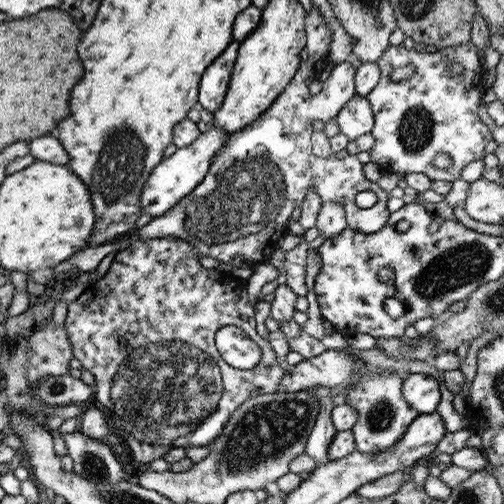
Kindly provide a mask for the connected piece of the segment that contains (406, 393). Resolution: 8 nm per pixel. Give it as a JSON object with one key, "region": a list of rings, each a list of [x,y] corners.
{"region":[[[409,373],[402,382],[401,396],[417,414],[435,411],[441,392],[437,380],[423,373]]]}

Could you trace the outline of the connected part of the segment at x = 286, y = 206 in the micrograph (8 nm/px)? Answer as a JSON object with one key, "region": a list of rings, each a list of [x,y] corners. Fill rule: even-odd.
{"region":[[[315,6],[304,16],[306,41],[301,62],[293,78],[275,97],[275,100],[240,131],[231,133],[221,149],[211,157],[208,172],[189,194],[180,198],[165,214],[152,218],[148,224],[139,228],[135,236],[116,240],[94,247],[85,246],[63,262],[56,264],[53,275],[63,274],[69,267],[82,273],[94,271],[97,264],[109,252],[127,248],[135,239],[173,237],[188,242],[200,256],[214,258],[217,267],[230,267],[232,256],[239,254],[248,265],[267,263],[269,253],[276,247],[276,241],[286,234],[290,215],[295,207],[301,208],[303,197],[310,187],[323,202],[337,202],[343,206],[344,218],[349,229],[369,234],[378,232],[389,217],[386,203],[388,192],[381,190],[376,183],[364,178],[362,164],[355,155],[339,160],[314,156],[310,148],[313,130],[311,122],[326,122],[339,112],[339,109],[353,95],[354,68],[346,61],[337,63],[322,83],[321,90],[309,95],[307,86],[316,80],[325,66],[328,44],[332,32],[322,21]],[[360,192],[373,192],[376,197],[371,208],[361,209],[355,204],[355,196]]]}

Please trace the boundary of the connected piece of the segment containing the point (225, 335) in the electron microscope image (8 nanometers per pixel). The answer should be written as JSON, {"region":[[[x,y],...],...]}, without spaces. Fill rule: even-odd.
{"region":[[[239,327],[218,328],[214,345],[220,357],[233,368],[249,370],[259,362],[260,348]]]}

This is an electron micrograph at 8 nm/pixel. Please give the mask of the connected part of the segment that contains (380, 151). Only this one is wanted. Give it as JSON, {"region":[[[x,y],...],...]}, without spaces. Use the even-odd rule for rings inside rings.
{"region":[[[461,43],[454,47],[445,47],[442,49],[437,49],[433,53],[426,53],[424,50],[414,51],[413,49],[405,49],[402,44],[400,45],[389,45],[382,53],[381,56],[376,60],[377,66],[380,68],[380,77],[378,81],[375,83],[375,86],[368,92],[364,97],[368,100],[370,104],[370,109],[373,113],[373,126],[370,130],[371,136],[373,136],[374,144],[371,145],[371,149],[369,152],[369,161],[373,164],[377,164],[380,168],[381,172],[389,176],[395,177],[403,177],[407,174],[425,174],[429,181],[433,180],[441,180],[441,181],[449,181],[453,182],[453,180],[459,179],[459,174],[461,170],[467,166],[467,164],[482,160],[485,156],[484,148],[485,145],[488,144],[492,140],[491,133],[485,127],[485,125],[481,122],[477,115],[478,104],[480,104],[481,92],[485,88],[483,85],[483,67],[480,65],[480,60],[478,59],[478,54],[476,53],[476,48],[474,45],[469,43]],[[451,63],[459,63],[462,66],[462,72],[460,74],[456,74],[456,76],[450,76],[448,74],[448,68]],[[407,64],[411,64],[413,66],[413,76],[409,78],[409,80],[397,80],[393,79],[393,72],[396,68],[407,66]],[[437,154],[447,154],[451,157],[451,166],[449,168],[445,168],[445,170],[437,170],[435,166],[433,166],[433,158],[437,156]]]}

